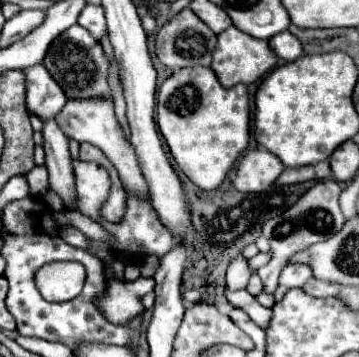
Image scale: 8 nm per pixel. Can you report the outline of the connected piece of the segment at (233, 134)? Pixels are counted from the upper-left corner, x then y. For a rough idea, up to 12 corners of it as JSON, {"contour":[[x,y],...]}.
{"contour":[[211,68],[173,72],[157,126],[215,190],[249,146],[249,94]]}

